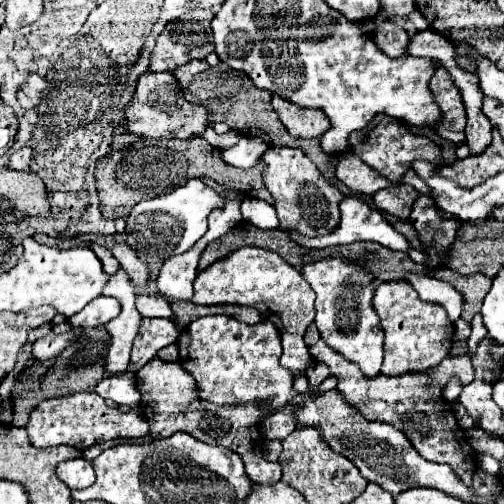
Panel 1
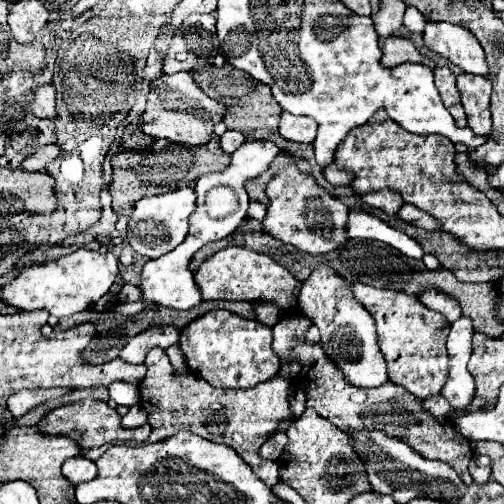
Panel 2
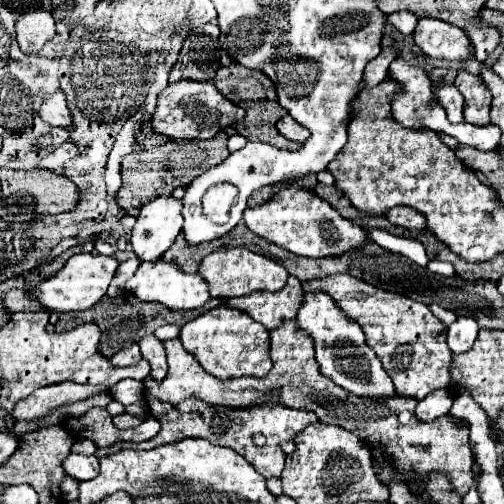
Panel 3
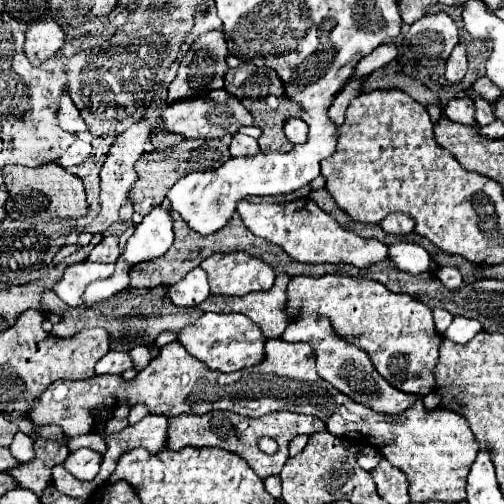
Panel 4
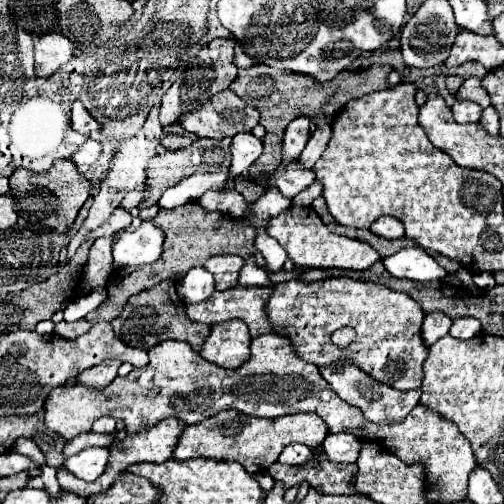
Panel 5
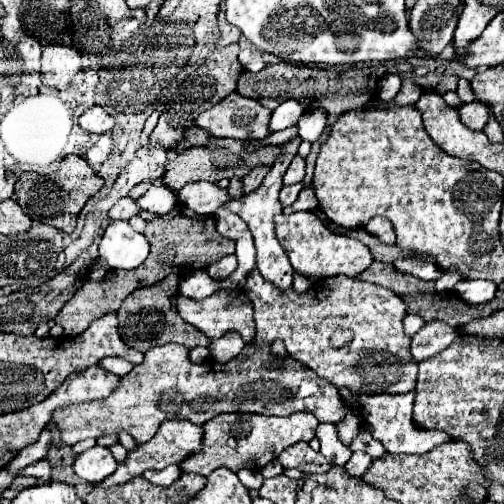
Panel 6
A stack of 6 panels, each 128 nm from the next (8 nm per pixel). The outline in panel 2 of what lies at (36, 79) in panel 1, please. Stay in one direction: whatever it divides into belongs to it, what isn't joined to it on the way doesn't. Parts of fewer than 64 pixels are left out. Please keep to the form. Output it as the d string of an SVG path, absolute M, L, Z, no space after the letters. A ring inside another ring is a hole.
M44 84L34 92L32 98L32 112L38 118L52 118L52 104L56 98L56 90L52 84Z

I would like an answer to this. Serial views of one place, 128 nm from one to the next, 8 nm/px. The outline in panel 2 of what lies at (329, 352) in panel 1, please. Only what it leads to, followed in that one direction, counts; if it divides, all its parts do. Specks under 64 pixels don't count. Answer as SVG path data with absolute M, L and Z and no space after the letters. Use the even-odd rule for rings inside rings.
M286 316L272 328L274 352L282 360L298 358L302 362L302 372L294 380L294 384L298 384L308 394L306 406L312 406L322 418L330 420L334 426L338 426L344 432L348 432L348 428L376 428L392 436L400 436L420 456L452 464L452 468L466 484L474 482L468 472L468 464L474 456L472 446L468 440L464 440L464 436L456 432L454 424L448 418L436 418L428 414L420 406L420 398L412 396L406 388L396 386L392 382L386 382L380 388L358 388L350 384L344 378L344 374L336 368L334 360L322 350L320 344L308 344L304 340L304 334L310 328L310 324L312 322L306 316Z

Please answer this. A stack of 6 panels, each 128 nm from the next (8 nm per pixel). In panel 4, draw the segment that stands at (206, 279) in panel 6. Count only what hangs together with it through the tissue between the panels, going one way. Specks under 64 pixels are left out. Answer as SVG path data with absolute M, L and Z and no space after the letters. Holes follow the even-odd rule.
M196 268L190 274L186 274L180 282L166 284L164 296L174 306L182 306L182 308L194 308L194 306L202 304L208 298L206 272L202 272L202 268Z

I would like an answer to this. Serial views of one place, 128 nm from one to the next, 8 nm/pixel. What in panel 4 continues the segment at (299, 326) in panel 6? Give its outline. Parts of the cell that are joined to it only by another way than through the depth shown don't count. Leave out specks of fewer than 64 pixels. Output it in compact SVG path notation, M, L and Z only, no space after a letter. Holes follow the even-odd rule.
M326 274L320 278L296 276L288 286L290 316L324 314L330 316L334 330L364 348L376 370L398 390L426 396L436 388L434 368L442 336L436 332L432 310L408 294L394 294L380 282Z

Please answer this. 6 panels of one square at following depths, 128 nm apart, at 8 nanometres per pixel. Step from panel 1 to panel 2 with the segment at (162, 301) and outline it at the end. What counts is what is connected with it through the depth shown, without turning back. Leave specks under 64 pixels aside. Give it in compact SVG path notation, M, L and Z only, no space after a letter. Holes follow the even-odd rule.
M126 284L126 286L122 288L122 292L118 294L118 298L120 298L122 302L136 302L136 300L142 298L142 292L140 292L138 286L130 286L130 284Z

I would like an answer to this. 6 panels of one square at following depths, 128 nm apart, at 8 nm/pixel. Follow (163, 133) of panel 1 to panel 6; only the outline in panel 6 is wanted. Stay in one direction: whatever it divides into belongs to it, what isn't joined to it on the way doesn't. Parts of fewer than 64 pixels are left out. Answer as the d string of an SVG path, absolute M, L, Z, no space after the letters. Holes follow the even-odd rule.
M238 92L228 94L194 120L194 124L204 128L210 136L236 140L268 136L268 122L270 110L260 106L252 98L240 96Z

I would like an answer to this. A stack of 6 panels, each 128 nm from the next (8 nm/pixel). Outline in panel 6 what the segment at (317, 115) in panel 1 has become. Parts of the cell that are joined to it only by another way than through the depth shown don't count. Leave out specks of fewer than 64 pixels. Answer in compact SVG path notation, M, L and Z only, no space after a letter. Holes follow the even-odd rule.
M294 136L292 140L288 140L288 142L284 142L284 144L280 146L280 154L278 154L276 162L272 164L270 174L264 178L264 182L260 184L258 190L246 194L246 196L240 198L240 200L230 200L228 204L224 204L228 210L236 212L236 214L248 224L248 230L252 232L252 236L254 236L254 244L256 244L258 272L262 274L264 280L272 282L272 284L278 286L280 290L288 290L288 288L292 286L292 274L294 274L294 268L292 268L292 264L290 264L290 260L288 260L288 256L286 256L286 252L284 252L284 248L280 246L276 234L274 234L274 220L272 220L272 218L284 210L284 206L282 206L280 200L278 200L278 192L280 192L280 188L284 186L284 184L282 184L282 176L284 176L284 172L288 170L292 158L298 154L298 146L300 146L300 142L302 142L302 138L300 138L300 136Z

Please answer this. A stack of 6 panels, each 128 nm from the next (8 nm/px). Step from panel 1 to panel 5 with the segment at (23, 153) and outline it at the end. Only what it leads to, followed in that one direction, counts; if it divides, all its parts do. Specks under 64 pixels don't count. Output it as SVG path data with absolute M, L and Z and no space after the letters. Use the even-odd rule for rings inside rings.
M86 140L76 152L74 156L70 156L70 160L76 164L78 172L86 172L90 168L90 164L94 164L100 156L100 142L94 142L94 140Z

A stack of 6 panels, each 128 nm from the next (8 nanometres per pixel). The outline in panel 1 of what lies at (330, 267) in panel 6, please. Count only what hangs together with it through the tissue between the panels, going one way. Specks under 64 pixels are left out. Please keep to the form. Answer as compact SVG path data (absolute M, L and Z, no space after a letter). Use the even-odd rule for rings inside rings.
M270 146L264 152L262 162L264 162L262 180L276 202L274 208L278 212L282 228L296 230L306 236L324 236L336 228L336 224L340 220L338 206L344 196L336 186L332 186L320 174L320 170L310 162L310 158L300 148ZM304 200L308 200L308 202L304 202Z

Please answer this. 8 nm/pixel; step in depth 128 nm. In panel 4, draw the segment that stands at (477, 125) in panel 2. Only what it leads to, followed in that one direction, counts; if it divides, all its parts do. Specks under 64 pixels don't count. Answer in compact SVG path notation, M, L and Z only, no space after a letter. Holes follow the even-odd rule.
M458 44L446 62L446 78L450 84L462 82L466 74L466 46ZM468 88L468 90L466 90L466 96L474 100L474 106L476 106L476 124L478 124L478 126L486 126L486 124L490 124L490 122L496 120L492 104L490 104L488 100L484 100L478 92L474 92L472 88Z

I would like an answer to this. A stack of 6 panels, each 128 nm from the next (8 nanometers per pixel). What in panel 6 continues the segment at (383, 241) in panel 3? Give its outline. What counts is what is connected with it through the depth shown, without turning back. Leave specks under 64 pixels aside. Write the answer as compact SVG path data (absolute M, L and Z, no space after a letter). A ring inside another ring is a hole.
M416 256L398 258L398 260L392 262L392 266L394 266L398 272L406 272L406 274L416 276L416 278L420 278L420 280L438 280L438 278L444 274L440 266L436 268L436 264L424 262L424 260L420 260L420 258L416 258Z

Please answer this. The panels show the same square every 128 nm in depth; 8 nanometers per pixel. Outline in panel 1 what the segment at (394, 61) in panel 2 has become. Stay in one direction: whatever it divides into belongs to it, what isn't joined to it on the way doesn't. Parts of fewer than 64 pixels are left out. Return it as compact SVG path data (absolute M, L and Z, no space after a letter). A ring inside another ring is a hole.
M384 22L374 32L374 42L392 58L406 54L408 40L410 40L408 32L394 22Z

